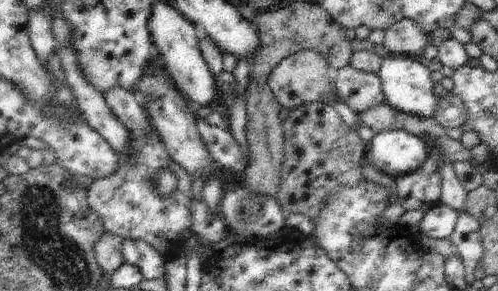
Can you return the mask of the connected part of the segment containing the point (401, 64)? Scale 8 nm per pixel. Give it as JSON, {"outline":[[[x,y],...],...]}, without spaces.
{"outline":[[[386,56],[382,58],[382,64],[378,68],[378,78],[382,82],[382,94],[384,94],[384,104],[392,106],[394,110],[406,112],[406,114],[416,114],[422,118],[432,118],[436,104],[438,104],[438,96],[432,94],[432,84],[430,82],[430,70],[426,66],[422,66],[420,62],[416,62],[410,56]]]}

